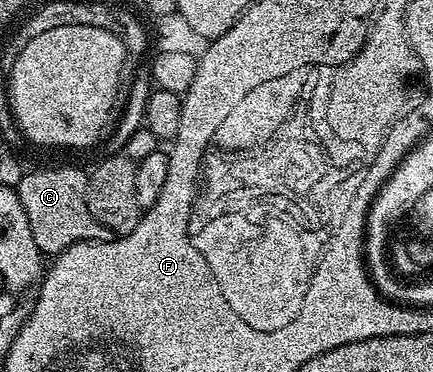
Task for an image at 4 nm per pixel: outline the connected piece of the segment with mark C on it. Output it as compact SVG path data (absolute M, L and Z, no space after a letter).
M54 165L51 169L34 169L23 172L20 183L16 186L18 198L24 207L24 215L28 215L28 227L32 227L32 239L36 239L36 247L43 255L57 255L63 253L81 241L108 241L112 234L108 227L104 227L88 211L86 202L86 179L88 173L84 168L77 169L74 165Z

